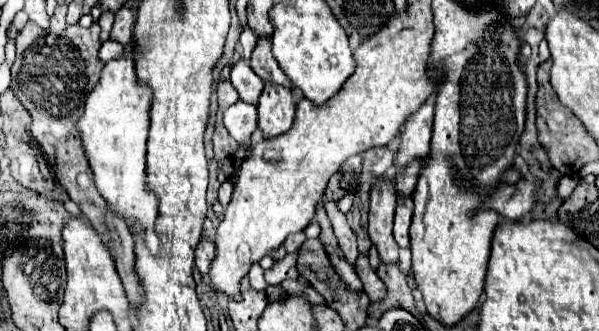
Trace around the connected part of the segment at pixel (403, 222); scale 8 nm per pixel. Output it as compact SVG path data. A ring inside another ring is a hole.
M412 196L399 199L397 205L398 207L396 207L394 217L393 235L400 247L409 248L410 237L406 235L406 233L408 233L406 229L410 227L412 221L412 211L414 207Z

